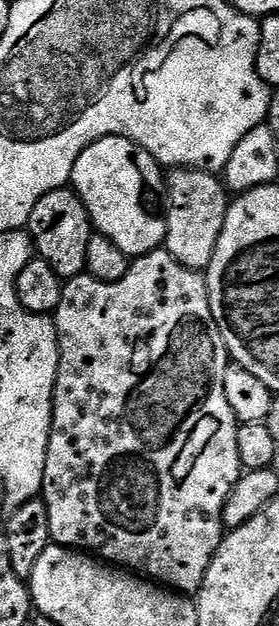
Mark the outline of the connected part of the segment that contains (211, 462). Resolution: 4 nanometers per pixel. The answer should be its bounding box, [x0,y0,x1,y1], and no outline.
[40,250,243,594]

